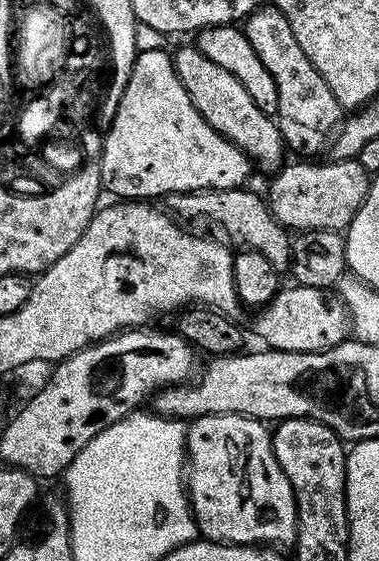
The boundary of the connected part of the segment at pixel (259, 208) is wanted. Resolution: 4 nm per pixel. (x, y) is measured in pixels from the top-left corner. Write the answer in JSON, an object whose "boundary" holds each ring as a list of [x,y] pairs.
{"boundary":[[[234,189],[231,191],[183,191],[168,196],[167,207],[178,220],[185,219],[210,219],[218,223],[235,242],[241,243],[246,248],[261,251],[277,272],[289,271],[289,262],[293,260],[293,239],[290,232],[282,227],[272,213],[269,204],[253,191]]]}

